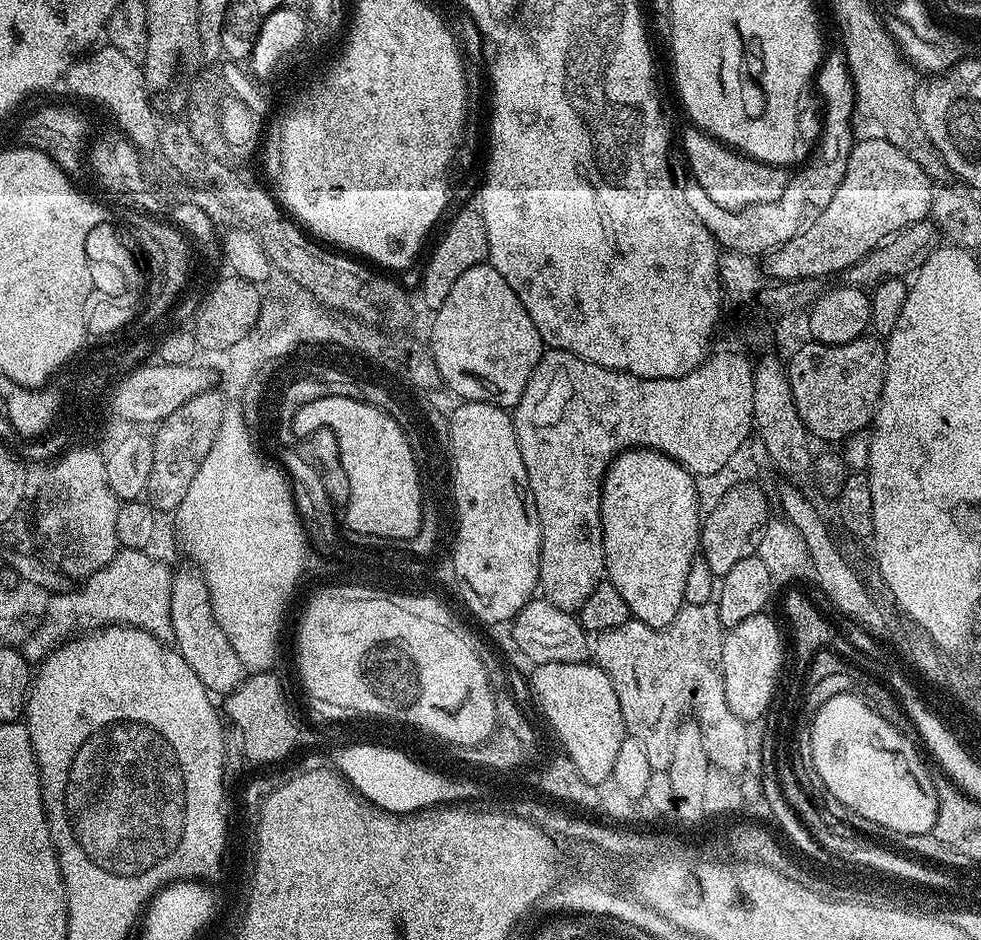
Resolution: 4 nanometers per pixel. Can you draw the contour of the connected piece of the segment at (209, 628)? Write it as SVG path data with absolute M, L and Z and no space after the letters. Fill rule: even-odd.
M199 571L176 572L172 578L172 594L170 598L170 616L172 629L176 635L174 644L180 657L191 664L194 674L204 685L209 693L227 694L232 692L246 675L246 665L238 662L238 654L234 654L234 646L230 646L230 638L218 626L212 609L212 592L204 581Z

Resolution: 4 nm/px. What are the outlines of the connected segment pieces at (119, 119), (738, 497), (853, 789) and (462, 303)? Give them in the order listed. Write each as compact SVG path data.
M120 50L100 52L100 56L92 56L88 64L80 64L80 68L76 68L72 76L68 76L68 84L72 84L76 92L88 93L88 96L108 101L113 111L115 127L123 132L137 149L152 150L157 147L161 139L161 129L158 123L156 124L157 113L150 103L148 89L144 87L144 74L139 63L126 58Z
M751 482L752 484L736 484L733 488L728 488L724 493L720 496L720 501L717 502L716 505L713 506L712 509L707 509L706 515L703 517L701 526L700 526L700 547L698 549L699 555L704 558L707 566L710 566L710 570L713 572L716 578L723 578L724 575L733 568L733 566L737 562L742 562L742 558L750 558L751 556L757 555L757 552L765 543L764 540L764 531L768 528L768 500L764 497L764 492L759 483Z
M847 691L830 698L813 720L810 745L813 746L814 768L839 802L844 802L862 818L870 818L877 829L885 828L888 832L913 838L931 833L938 814L937 785L932 785L932 776L916 753L917 745L893 731L867 699Z
M487 262L470 266L470 270L466 270L458 282L454 282L446 302L435 309L435 315L430 359L436 364L448 388L456 391L464 402L477 400L483 404L497 404L505 410L515 409L526 390L526 382L530 382L530 374L534 374L534 366L538 366L546 351L546 345L538 334L538 326L530 322L526 306L522 306L518 294L510 290L510 282L506 282L506 278L502 278L502 274L498 274L498 270L494 270Z

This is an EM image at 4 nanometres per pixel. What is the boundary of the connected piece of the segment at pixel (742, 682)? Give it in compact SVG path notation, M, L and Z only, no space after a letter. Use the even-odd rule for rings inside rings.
M761 614L746 618L746 622L738 622L738 626L725 631L720 669L724 675L726 702L738 718L756 716L768 701L780 662L780 643L776 634L779 626L768 614Z

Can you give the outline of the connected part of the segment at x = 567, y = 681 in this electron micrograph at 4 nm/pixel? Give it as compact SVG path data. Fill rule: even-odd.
M550 662L537 664L531 669L532 692L540 703L540 712L548 719L554 735L560 739L562 752L572 760L578 774L590 783L600 784L611 781L614 770L614 758L618 754L618 746L622 746L625 738L622 722L622 706L618 706L618 694L614 694L614 686L610 678L595 662L575 664L574 662Z

